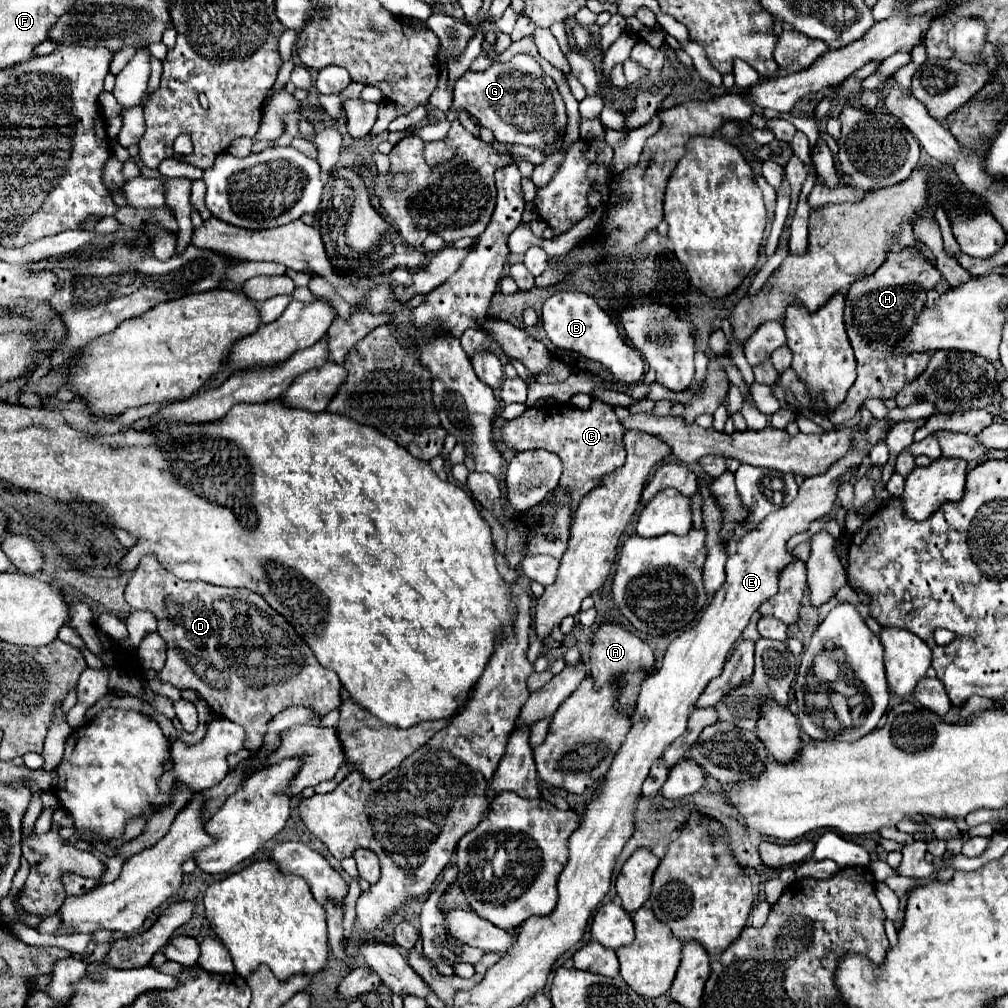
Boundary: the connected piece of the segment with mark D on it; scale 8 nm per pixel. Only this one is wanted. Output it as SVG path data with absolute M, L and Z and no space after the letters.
M144 556L126 584L126 602L132 606L132 610L152 612L158 618L158 634L168 644L166 666L160 672L144 670L144 678L160 678L178 690L196 690L216 716L228 718L246 730L244 748L250 752L260 748L264 728L268 728L268 720L272 720L272 716L278 712L290 706L304 706L312 708L312 712L318 716L326 716L342 702L342 686L338 676L318 664L304 640L274 608L270 608L260 594L242 588L214 586L208 582L184 582L164 570L156 556Z

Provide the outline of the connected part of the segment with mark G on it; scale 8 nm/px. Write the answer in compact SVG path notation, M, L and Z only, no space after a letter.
M516 54L512 60L508 62L492 62L492 66L484 72L466 72L454 88L454 102L452 106L456 110L466 110L470 112L480 126L490 128L496 136L498 142L508 142L508 144L524 144L536 150L544 150L546 146L550 146L558 132L566 130L566 108L564 108L564 100L558 92L558 86L552 78L548 78L542 70L542 66L536 62L536 58L532 54Z

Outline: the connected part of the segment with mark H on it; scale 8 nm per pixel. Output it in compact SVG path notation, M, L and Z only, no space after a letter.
M914 246L904 248L898 254L890 252L888 260L872 276L864 276L852 284L846 296L844 320L858 362L858 378L852 384L844 404L840 404L830 414L830 422L834 426L848 422L860 410L860 404L866 398L894 398L906 384L910 384L912 380L916 380L916 376L920 376L920 372L924 372L930 360L928 352L890 358L892 342L896 342L906 330L910 330L916 314L920 314L926 304L926 292L934 288L938 280L938 268L928 262Z

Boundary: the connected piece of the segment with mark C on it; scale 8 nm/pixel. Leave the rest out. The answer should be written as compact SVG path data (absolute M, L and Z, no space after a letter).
M592 400L588 410L580 410L572 404L546 404L546 408L526 408L520 418L510 420L502 426L502 442L508 450L524 452L544 448L560 456L564 470L558 488L564 488L564 492L572 496L572 512L576 510L578 502L600 484L600 478L604 474L610 474L624 464L624 434L626 428L616 418L614 408L600 400Z

